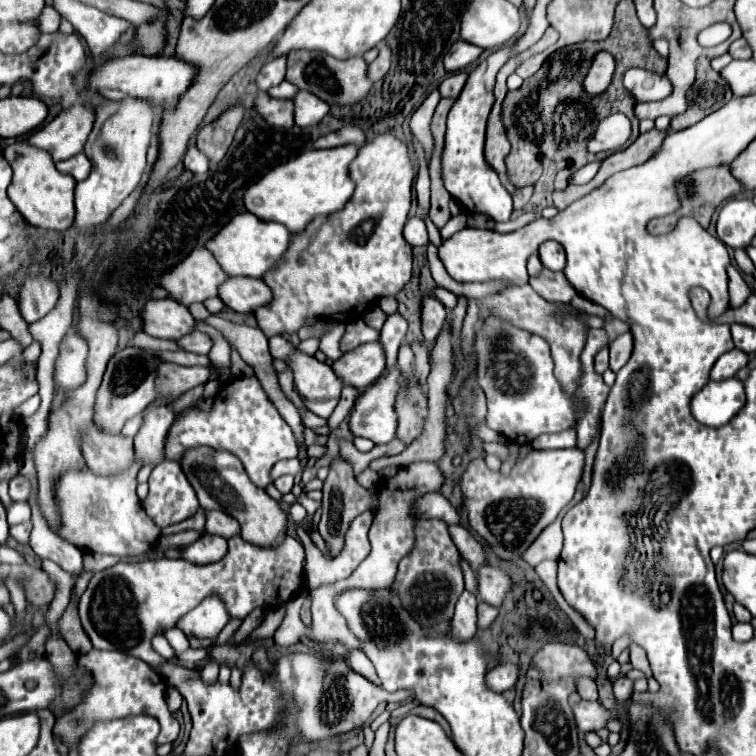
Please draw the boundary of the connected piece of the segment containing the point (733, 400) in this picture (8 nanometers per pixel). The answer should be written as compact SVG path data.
M736 377L726 381L708 381L692 399L690 409L698 423L706 427L724 427L744 407L744 385Z

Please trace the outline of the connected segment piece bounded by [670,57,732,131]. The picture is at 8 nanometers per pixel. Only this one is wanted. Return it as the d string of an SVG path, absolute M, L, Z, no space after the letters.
M706 57L698 59L696 75L698 77L688 95L688 109L672 119L672 123L670 123L672 131L680 131L680 129L686 129L686 127L698 123L700 119L718 111L732 99L732 91L728 87L728 83L722 79L720 73L712 71L710 59L706 59Z

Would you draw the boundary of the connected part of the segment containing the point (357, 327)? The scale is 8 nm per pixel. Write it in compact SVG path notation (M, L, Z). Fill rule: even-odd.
M356 319L356 321L350 321L346 325L346 333L340 341L340 349L346 353L346 351L352 351L354 347L362 345L362 343L368 343L368 341L376 341L380 337L380 331L376 329L370 329L362 319Z

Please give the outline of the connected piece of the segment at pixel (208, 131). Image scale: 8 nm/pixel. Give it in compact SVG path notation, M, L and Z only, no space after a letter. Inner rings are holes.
M232 107L224 115L220 115L214 123L206 125L198 133L196 145L208 157L210 169L214 169L222 161L222 157L226 155L228 147L232 145L234 131L242 123L242 117L244 117L244 109L242 107Z

